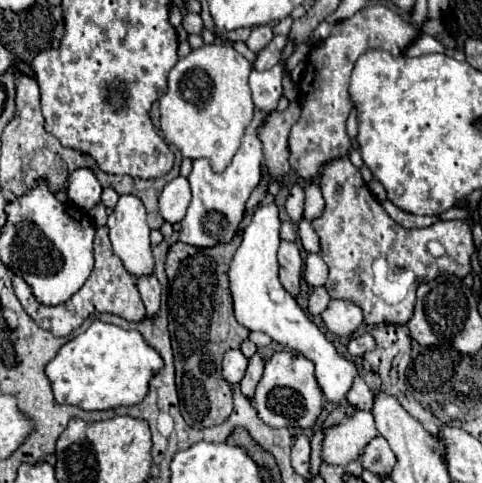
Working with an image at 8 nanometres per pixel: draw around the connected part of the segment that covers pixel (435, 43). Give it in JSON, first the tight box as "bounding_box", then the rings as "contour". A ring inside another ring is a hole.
{"bounding_box":[406,34,446,56],"contour":[[[420,34],[412,44],[410,50],[406,50],[406,56],[422,56],[422,54],[434,54],[434,52],[446,52],[446,46],[442,40],[434,36]]]}

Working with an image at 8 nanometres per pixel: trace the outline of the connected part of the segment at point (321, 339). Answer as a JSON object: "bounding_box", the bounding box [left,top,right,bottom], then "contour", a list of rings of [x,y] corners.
{"bounding_box":[230,204,358,404],"contour":[[[266,204],[258,208],[252,216],[252,222],[244,230],[242,244],[230,264],[230,290],[234,298],[236,320],[248,330],[266,332],[274,342],[280,342],[282,346],[288,346],[310,358],[316,364],[316,380],[320,390],[324,392],[324,398],[332,404],[340,404],[346,400],[346,394],[350,392],[352,382],[358,376],[358,368],[336,352],[334,344],[326,338],[326,334],[302,312],[296,300],[280,284],[276,262],[276,250],[280,244],[278,232],[280,218],[276,204]]]}

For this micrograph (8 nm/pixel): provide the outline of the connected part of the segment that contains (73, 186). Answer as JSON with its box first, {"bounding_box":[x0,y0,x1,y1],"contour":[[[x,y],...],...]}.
{"bounding_box":[66,168,102,212],"contour":[[[78,168],[68,178],[66,194],[68,194],[70,206],[90,212],[100,202],[102,186],[90,168]]]}

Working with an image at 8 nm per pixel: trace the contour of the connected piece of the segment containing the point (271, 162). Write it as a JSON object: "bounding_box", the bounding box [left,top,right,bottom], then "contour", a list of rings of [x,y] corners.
{"bounding_box":[258,100,300,178],"contour":[[[294,100],[286,112],[270,112],[258,126],[258,138],[264,148],[264,168],[270,176],[280,178],[290,172],[288,164],[288,134],[300,116],[300,106]]]}

